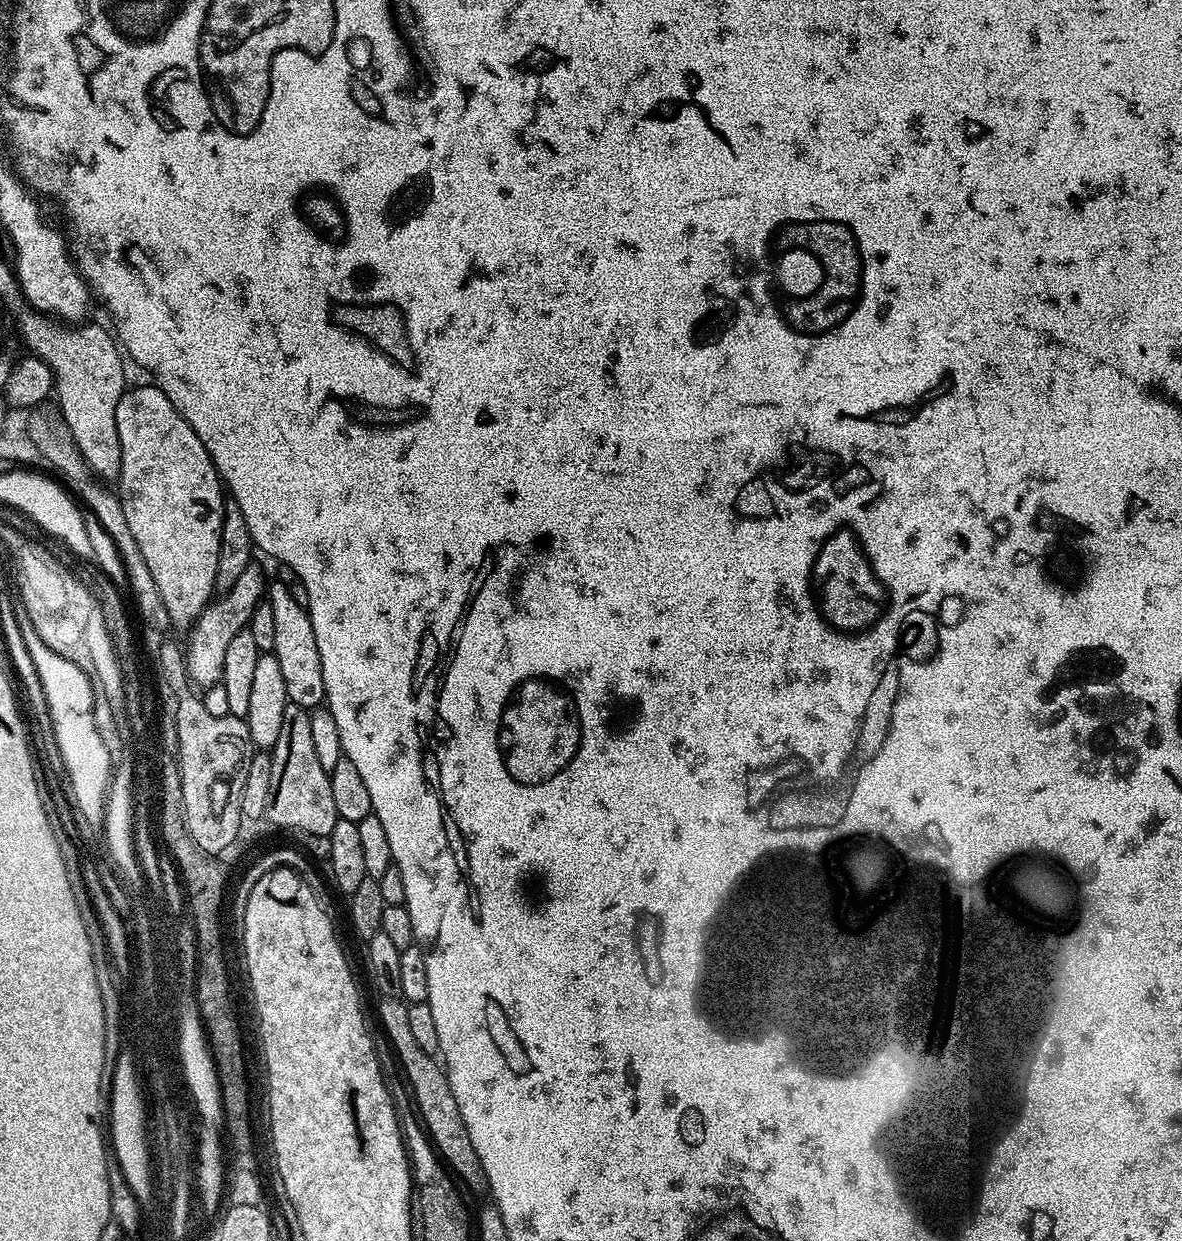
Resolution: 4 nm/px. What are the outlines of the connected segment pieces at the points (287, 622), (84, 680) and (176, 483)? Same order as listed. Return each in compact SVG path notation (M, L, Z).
M277 582L267 589L266 602L274 610L276 628L271 655L278 658L278 667L286 682L288 702L305 710L319 709L325 703L326 682L322 682L322 658L318 658L318 642L314 642L314 626L308 617L308 609L294 602L294 594L290 594L288 586Z
M13 603L12 609L18 622L18 630L22 630L22 642L26 642L26 650L30 650L30 662L34 662L34 670L38 670L38 678L42 682L42 690L48 703L47 719L52 720L56 748L60 751L60 760L64 763L65 770L68 771L68 784L72 787L76 808L86 823L99 826L102 822L100 808L104 804L101 793L107 777L107 752L106 738L100 733L101 725L95 718L96 700L92 680L77 661L50 650L50 646L42 642L38 630L34 630L34 622L30 622L30 614L24 604Z
M147 383L141 388L129 387L118 402L116 417L122 446L118 495L126 514L126 523L161 595L162 606L176 628L187 629L195 625L214 596L226 492L206 446L202 446L202 438L198 438L190 422L174 410L174 402L166 398L164 391L155 383Z

